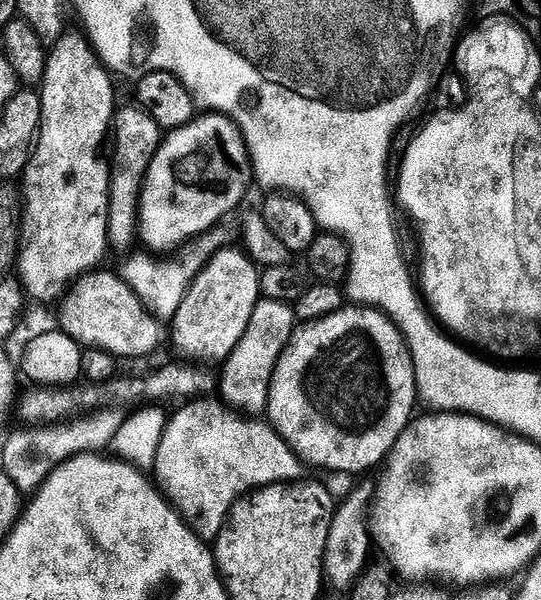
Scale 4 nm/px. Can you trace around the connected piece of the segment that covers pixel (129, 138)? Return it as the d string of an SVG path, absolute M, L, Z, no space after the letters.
M138 105L121 106L114 116L112 159L110 158L110 189L108 190L108 245L113 252L133 250L138 243L140 225L140 194L146 173L162 142L162 128Z

